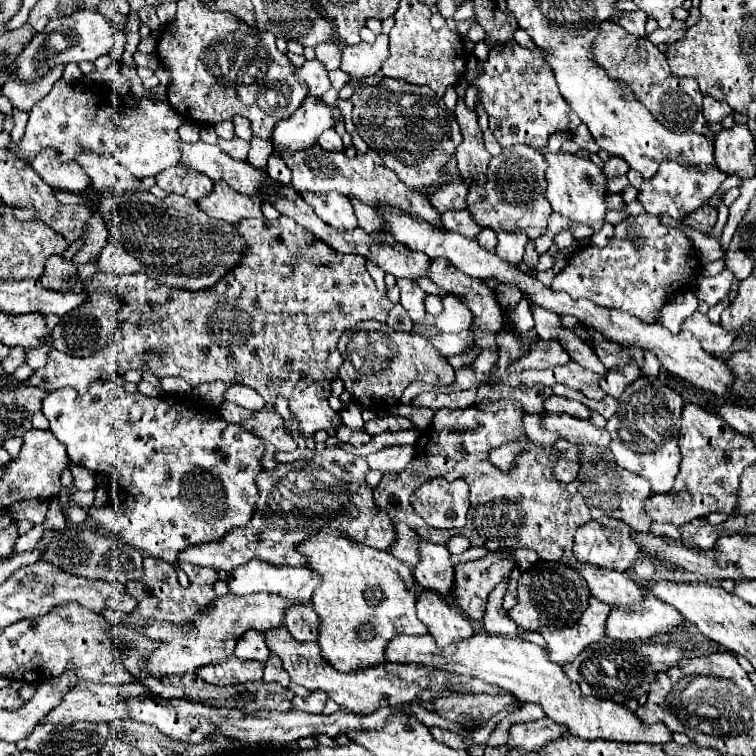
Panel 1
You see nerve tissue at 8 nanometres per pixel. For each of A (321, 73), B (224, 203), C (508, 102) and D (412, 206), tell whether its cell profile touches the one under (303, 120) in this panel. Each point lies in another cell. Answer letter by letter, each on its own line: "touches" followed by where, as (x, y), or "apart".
A: touches (314, 95)
B: apart
C: apart
D: touches (297, 150)

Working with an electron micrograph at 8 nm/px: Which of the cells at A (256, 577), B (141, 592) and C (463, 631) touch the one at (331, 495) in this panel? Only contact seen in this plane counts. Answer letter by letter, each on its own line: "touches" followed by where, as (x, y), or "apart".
A: touches (267, 564)
B: touches (199, 565)
C: apart

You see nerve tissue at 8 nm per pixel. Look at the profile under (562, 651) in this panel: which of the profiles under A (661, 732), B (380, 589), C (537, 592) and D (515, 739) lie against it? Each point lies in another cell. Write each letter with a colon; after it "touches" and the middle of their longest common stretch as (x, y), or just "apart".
A: touches (552, 659)
B: apart
C: touches (571, 624)
D: apart

